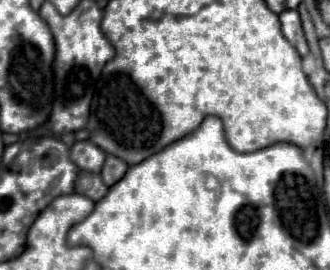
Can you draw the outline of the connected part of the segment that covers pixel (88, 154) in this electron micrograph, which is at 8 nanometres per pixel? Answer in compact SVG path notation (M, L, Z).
M92 140L74 142L74 146L70 148L70 160L74 160L78 168L88 172L100 172L104 158L106 158L106 152L102 152L102 148L98 148Z

